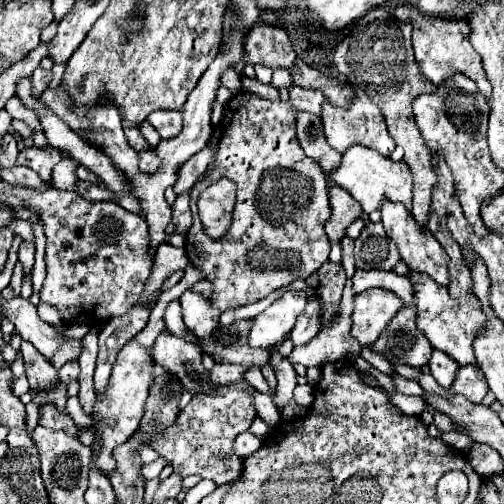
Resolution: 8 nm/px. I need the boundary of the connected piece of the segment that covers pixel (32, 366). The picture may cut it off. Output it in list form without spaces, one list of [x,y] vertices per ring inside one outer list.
[[[28,342],[20,344],[20,352],[24,356],[24,366],[26,366],[26,376],[30,382],[32,392],[48,392],[54,388],[58,382],[58,372],[56,368],[46,360],[36,354],[36,348]]]

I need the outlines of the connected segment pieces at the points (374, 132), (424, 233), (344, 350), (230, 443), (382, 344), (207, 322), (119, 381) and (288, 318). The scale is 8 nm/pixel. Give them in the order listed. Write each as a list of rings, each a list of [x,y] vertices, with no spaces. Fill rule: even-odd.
[[[348,84],[348,86],[354,92],[348,108],[334,108],[332,104],[322,104],[320,118],[322,118],[322,124],[324,124],[324,134],[328,138],[328,144],[334,150],[338,150],[340,154],[344,150],[348,150],[348,146],[352,146],[352,144],[362,144],[362,146],[368,146],[372,150],[378,150],[382,156],[390,156],[390,152],[394,150],[396,144],[386,130],[382,110],[370,100],[370,96],[364,92],[362,86],[356,86],[356,84]]]
[[[384,200],[382,204],[382,224],[384,224],[384,230],[386,234],[396,242],[398,246],[398,252],[402,256],[402,260],[408,264],[408,268],[414,268],[418,272],[424,272],[428,274],[430,278],[434,278],[440,286],[448,286],[448,256],[446,252],[442,250],[440,242],[434,238],[434,234],[430,234],[428,228],[420,226],[412,212],[402,206],[402,202],[392,202],[392,200]]]
[[[350,280],[346,282],[344,296],[340,302],[340,312],[328,328],[322,328],[318,336],[308,344],[308,346],[296,346],[292,354],[288,356],[288,362],[294,364],[304,364],[304,366],[322,366],[326,362],[342,360],[348,354],[352,358],[360,356],[362,346],[350,336],[350,312],[352,312],[352,286]]]
[[[244,380],[220,386],[216,396],[194,396],[190,404],[178,414],[174,426],[168,426],[160,436],[152,436],[150,446],[160,456],[170,460],[174,464],[174,470],[182,476],[198,474],[202,478],[214,480],[218,486],[234,482],[242,474],[242,458],[234,454],[234,440],[238,434],[250,428],[254,416],[256,410],[250,396],[250,386]],[[186,466],[188,474],[184,474]]]
[[[402,306],[384,328],[380,338],[368,348],[386,360],[398,360],[414,368],[428,364],[432,346],[428,338],[424,338],[424,334],[420,334],[416,328],[414,312],[414,306]]]
[[[186,290],[180,296],[180,306],[182,306],[182,316],[186,326],[202,340],[214,336],[214,328],[218,326],[218,318],[222,310],[218,310],[208,298],[194,290]]]
[[[134,340],[126,342],[124,348],[118,352],[118,358],[116,358],[116,364],[112,368],[110,382],[108,382],[104,396],[98,396],[98,400],[94,404],[92,428],[96,430],[96,436],[102,442],[102,450],[100,450],[100,456],[98,456],[98,468],[104,474],[114,470],[112,450],[118,444],[126,442],[138,430],[148,394],[150,394],[150,386],[152,386],[152,366],[154,366],[152,354],[144,346],[140,346]]]
[[[286,292],[270,308],[254,318],[248,342],[250,346],[270,348],[288,336],[296,324],[296,318],[304,312],[308,296],[304,292]]]

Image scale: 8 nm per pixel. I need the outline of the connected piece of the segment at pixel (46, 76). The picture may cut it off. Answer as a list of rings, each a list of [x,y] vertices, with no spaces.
[[[36,68],[34,70],[34,74],[32,74],[32,92],[36,94],[36,96],[40,96],[46,88],[48,88],[48,84],[50,84],[50,80],[52,80],[52,72],[50,70],[44,70],[44,68]]]

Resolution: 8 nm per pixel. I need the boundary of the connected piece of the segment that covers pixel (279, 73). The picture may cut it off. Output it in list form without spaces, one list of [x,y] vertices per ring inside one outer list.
[[[276,68],[270,84],[272,84],[272,86],[280,86],[280,88],[290,88],[290,86],[292,86],[292,78],[290,78],[288,70],[284,70],[284,68]]]

